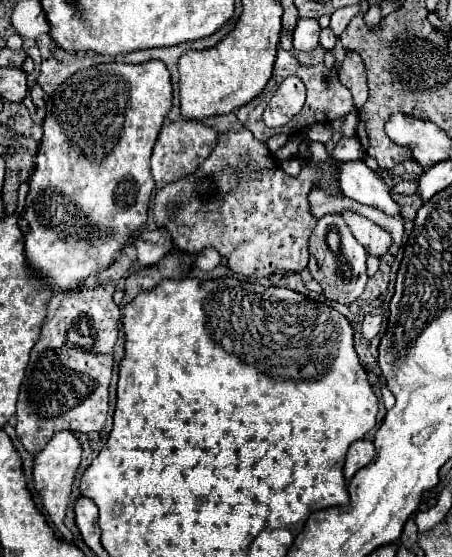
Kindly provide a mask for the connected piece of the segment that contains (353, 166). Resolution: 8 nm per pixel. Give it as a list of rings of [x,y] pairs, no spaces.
[[[362,160],[346,162],[338,172],[338,180],[344,196],[358,200],[360,204],[378,208],[392,218],[402,216],[400,204],[392,198],[384,180],[374,170],[370,170]]]

